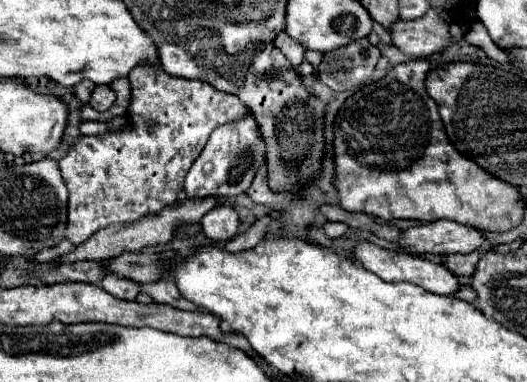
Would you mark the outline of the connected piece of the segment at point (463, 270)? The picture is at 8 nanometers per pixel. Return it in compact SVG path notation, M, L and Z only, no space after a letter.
M489 245L481 247L479 251L473 251L469 255L443 255L441 257L441 263L453 273L453 275L459 275L459 277L469 277L473 271L475 271L475 265L479 261L479 255L481 251L487 251Z

